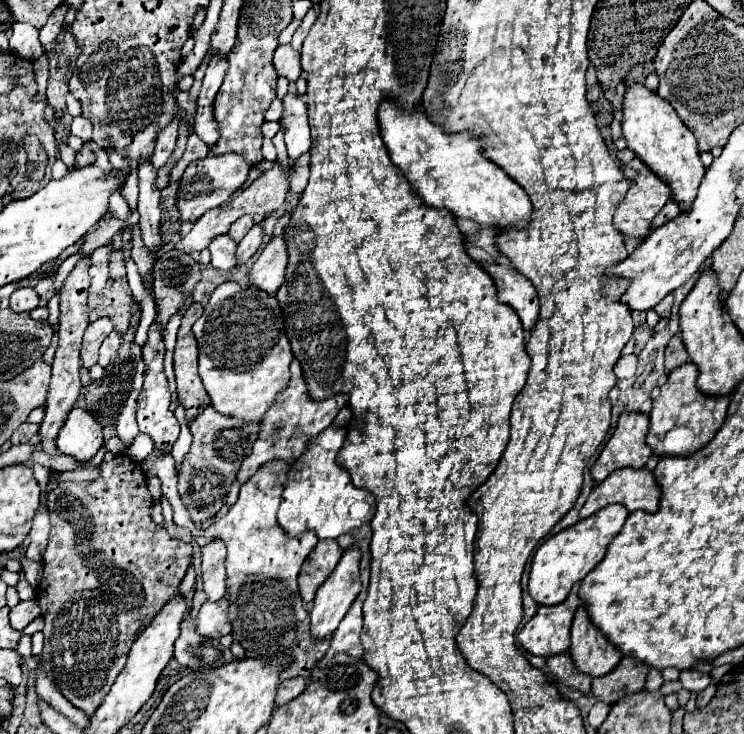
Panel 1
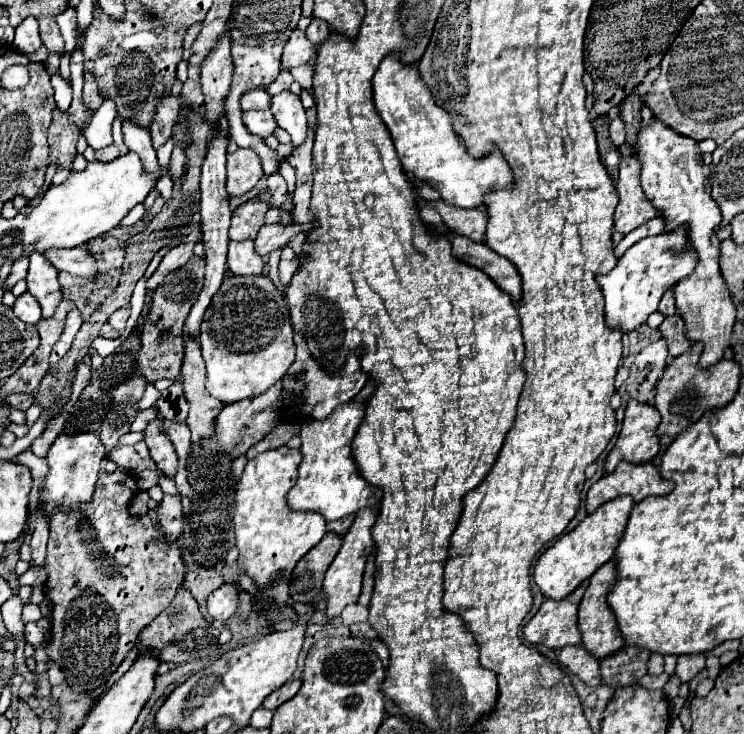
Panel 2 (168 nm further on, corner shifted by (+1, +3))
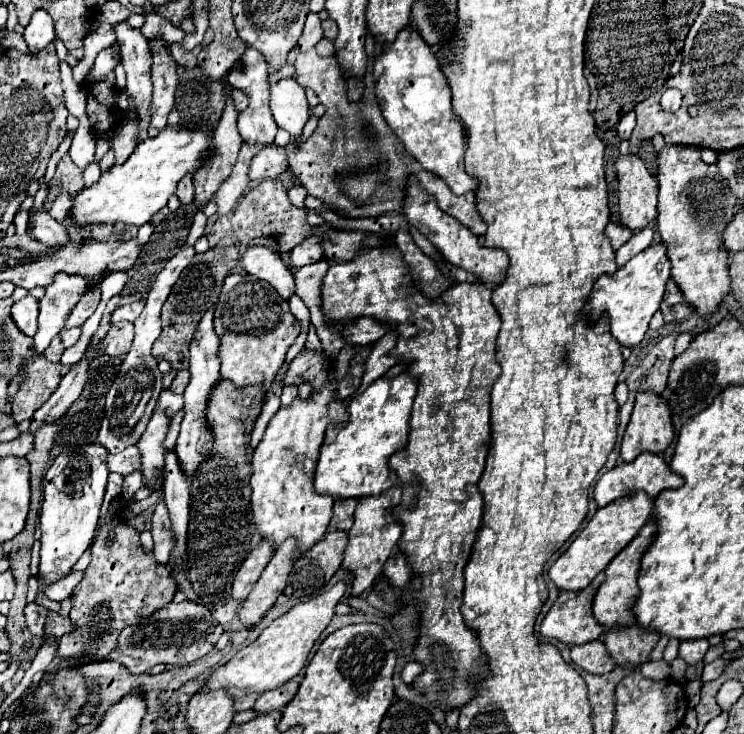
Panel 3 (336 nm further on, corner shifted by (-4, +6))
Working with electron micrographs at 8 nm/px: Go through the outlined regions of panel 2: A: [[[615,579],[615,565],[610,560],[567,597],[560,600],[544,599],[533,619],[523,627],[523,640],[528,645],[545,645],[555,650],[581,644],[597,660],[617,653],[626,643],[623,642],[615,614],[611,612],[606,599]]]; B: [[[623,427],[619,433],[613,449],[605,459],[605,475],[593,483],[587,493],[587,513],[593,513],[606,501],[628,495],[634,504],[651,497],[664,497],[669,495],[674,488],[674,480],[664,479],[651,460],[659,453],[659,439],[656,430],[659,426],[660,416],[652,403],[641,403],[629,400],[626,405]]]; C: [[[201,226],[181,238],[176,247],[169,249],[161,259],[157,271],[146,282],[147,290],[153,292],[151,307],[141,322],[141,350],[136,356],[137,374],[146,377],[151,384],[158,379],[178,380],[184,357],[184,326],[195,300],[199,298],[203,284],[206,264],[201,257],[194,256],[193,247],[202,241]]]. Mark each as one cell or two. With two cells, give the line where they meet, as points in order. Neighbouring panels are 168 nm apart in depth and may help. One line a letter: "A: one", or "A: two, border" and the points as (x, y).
A: two, border (588, 580), (577, 608), (576, 623), (580, 632), (581, 643)
B: two, border (650, 462), (636, 463), (622, 460), (611, 472), (605, 474)
C: two, border (193, 256), (177, 268), (171, 270), (153, 292)

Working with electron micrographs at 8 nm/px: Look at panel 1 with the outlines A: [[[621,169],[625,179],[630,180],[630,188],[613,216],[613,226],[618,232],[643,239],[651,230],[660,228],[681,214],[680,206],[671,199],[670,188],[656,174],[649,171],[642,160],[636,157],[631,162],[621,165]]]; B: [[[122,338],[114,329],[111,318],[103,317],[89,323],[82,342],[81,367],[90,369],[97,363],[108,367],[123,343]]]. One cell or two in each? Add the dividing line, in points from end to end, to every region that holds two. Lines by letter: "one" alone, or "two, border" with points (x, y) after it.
A: two, border (670, 198), (651, 220), (651, 229)
B: two, border (113, 328), (98, 348), (98, 362)

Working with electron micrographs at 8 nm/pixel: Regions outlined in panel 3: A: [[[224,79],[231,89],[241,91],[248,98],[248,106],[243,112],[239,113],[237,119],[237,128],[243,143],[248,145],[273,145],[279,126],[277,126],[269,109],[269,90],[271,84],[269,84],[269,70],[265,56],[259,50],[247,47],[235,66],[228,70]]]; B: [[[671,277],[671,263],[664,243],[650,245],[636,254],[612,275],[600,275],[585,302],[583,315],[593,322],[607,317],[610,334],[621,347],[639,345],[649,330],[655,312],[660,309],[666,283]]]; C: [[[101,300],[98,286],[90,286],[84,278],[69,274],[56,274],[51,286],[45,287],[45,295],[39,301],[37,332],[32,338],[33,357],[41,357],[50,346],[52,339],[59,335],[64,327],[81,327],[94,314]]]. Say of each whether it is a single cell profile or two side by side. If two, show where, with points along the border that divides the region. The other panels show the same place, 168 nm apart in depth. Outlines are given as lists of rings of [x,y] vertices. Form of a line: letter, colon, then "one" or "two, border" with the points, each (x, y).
A: one
B: one
C: two, border (90, 286), (67, 315), (64, 323), (65, 326)

